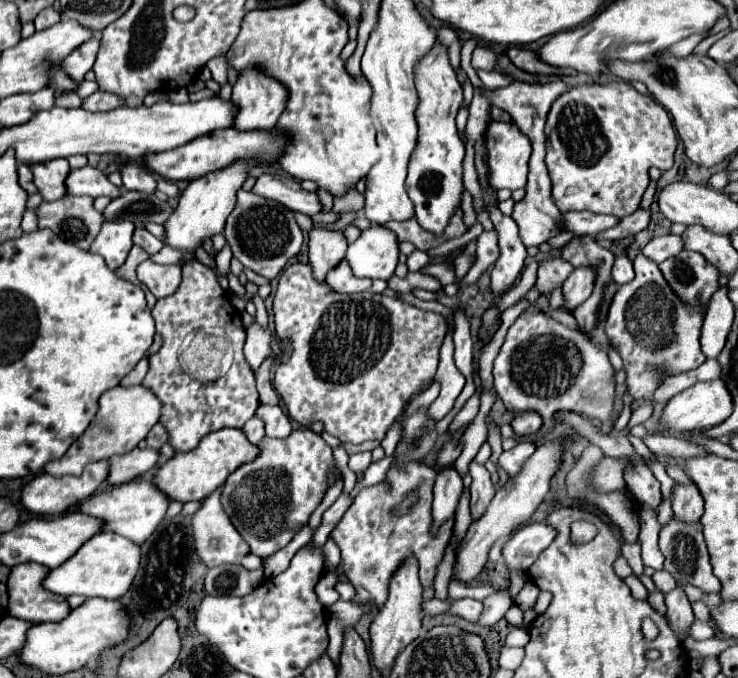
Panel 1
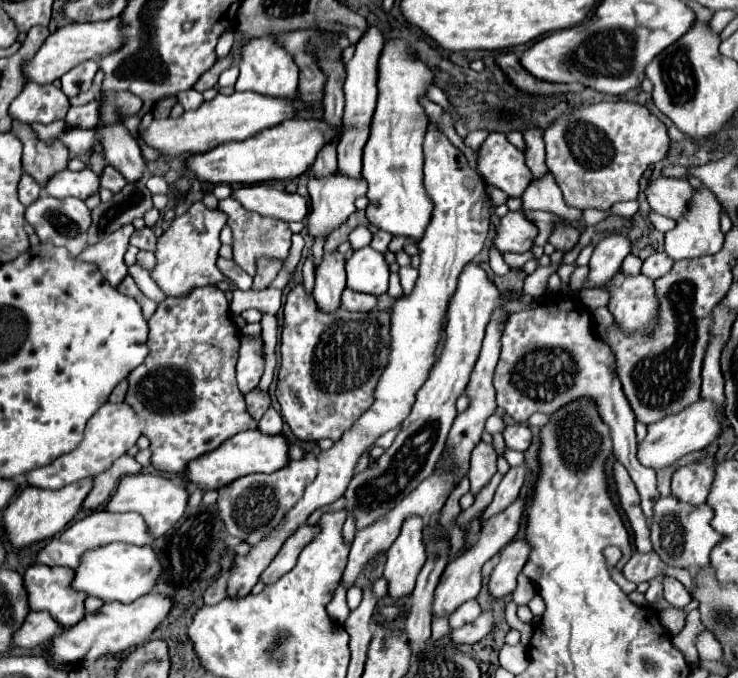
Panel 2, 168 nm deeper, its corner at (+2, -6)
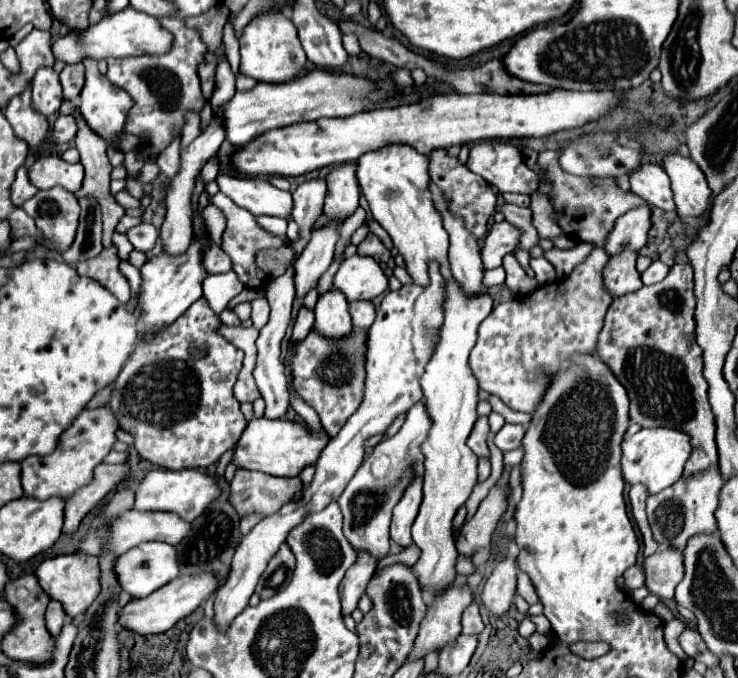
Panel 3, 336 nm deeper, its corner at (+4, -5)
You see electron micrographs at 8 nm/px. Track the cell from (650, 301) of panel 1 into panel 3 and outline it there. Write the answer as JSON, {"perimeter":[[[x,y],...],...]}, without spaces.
{"perimeter":[[[626,249],[608,261],[604,269],[604,283],[614,297],[620,297],[624,293],[630,293],[642,287],[640,273],[636,271],[636,257],[638,257],[638,251]]]}

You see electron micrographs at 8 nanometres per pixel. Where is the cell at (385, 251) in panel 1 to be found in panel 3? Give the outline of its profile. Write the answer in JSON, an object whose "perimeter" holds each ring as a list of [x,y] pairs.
{"perimeter":[[[354,255],[342,261],[332,289],[344,293],[348,303],[372,301],[388,289],[388,279],[372,257]]]}

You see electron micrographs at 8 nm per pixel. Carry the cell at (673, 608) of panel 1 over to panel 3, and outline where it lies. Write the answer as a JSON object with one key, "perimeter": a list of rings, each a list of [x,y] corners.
{"perimeter":[[[662,549],[644,559],[646,587],[660,599],[674,599],[674,589],[684,577],[682,551]]]}

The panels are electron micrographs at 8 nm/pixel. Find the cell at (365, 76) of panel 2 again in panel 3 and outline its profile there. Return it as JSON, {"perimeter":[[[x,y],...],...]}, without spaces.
{"perimeter":[[[344,163],[334,169],[328,179],[328,193],[324,201],[324,217],[328,221],[342,223],[358,207],[358,181],[356,181],[356,163]]]}

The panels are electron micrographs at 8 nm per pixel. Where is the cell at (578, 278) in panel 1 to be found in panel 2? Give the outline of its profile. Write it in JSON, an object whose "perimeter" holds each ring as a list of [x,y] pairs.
{"perimeter":[[[622,234],[606,236],[596,248],[590,258],[590,272],[586,276],[584,288],[598,288],[612,280],[618,272],[622,260],[630,254],[630,240]]]}

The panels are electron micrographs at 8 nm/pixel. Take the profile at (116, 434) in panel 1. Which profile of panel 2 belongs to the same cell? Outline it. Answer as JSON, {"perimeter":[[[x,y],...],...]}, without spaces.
{"perimeter":[[[106,402],[88,420],[86,430],[84,430],[84,440],[78,444],[76,450],[62,454],[50,466],[42,466],[42,468],[28,472],[26,480],[30,486],[36,486],[36,488],[58,490],[58,488],[64,488],[66,484],[78,482],[86,476],[96,476],[96,474],[108,470],[116,458],[124,456],[138,442],[138,438],[142,436],[142,428],[144,428],[144,420],[132,410],[132,406],[128,406],[126,402],[122,402],[122,404]]]}

